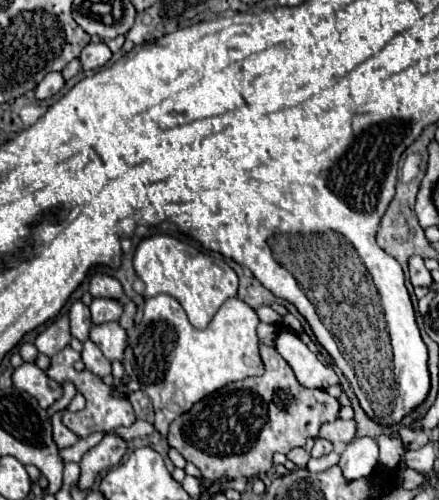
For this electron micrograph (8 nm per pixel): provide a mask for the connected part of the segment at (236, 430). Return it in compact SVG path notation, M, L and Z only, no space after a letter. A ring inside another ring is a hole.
M262 343L260 355L266 367L262 377L248 377L226 385L170 423L170 447L194 463L204 479L238 479L242 475L256 477L266 473L276 451L288 453L294 447L304 447L308 437L318 437L322 423L336 419L340 403L334 397L322 389L300 387L292 369L274 347Z

